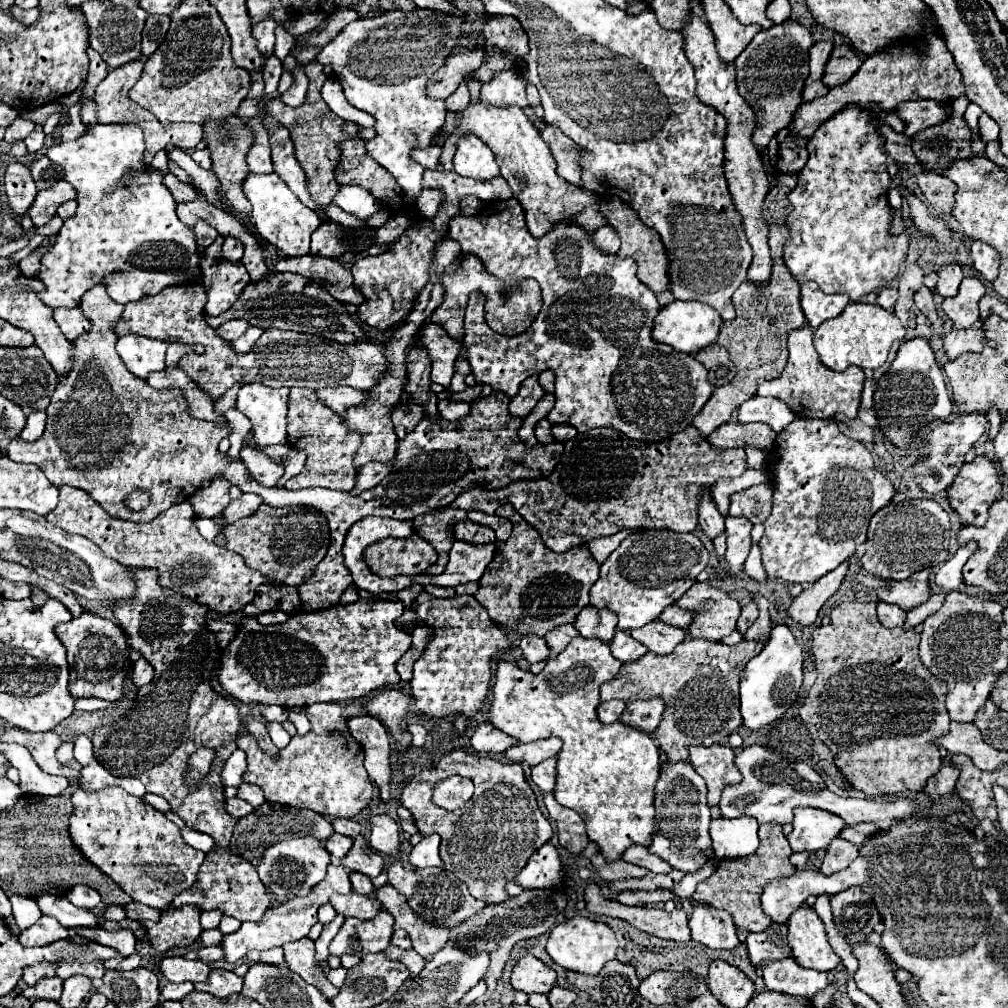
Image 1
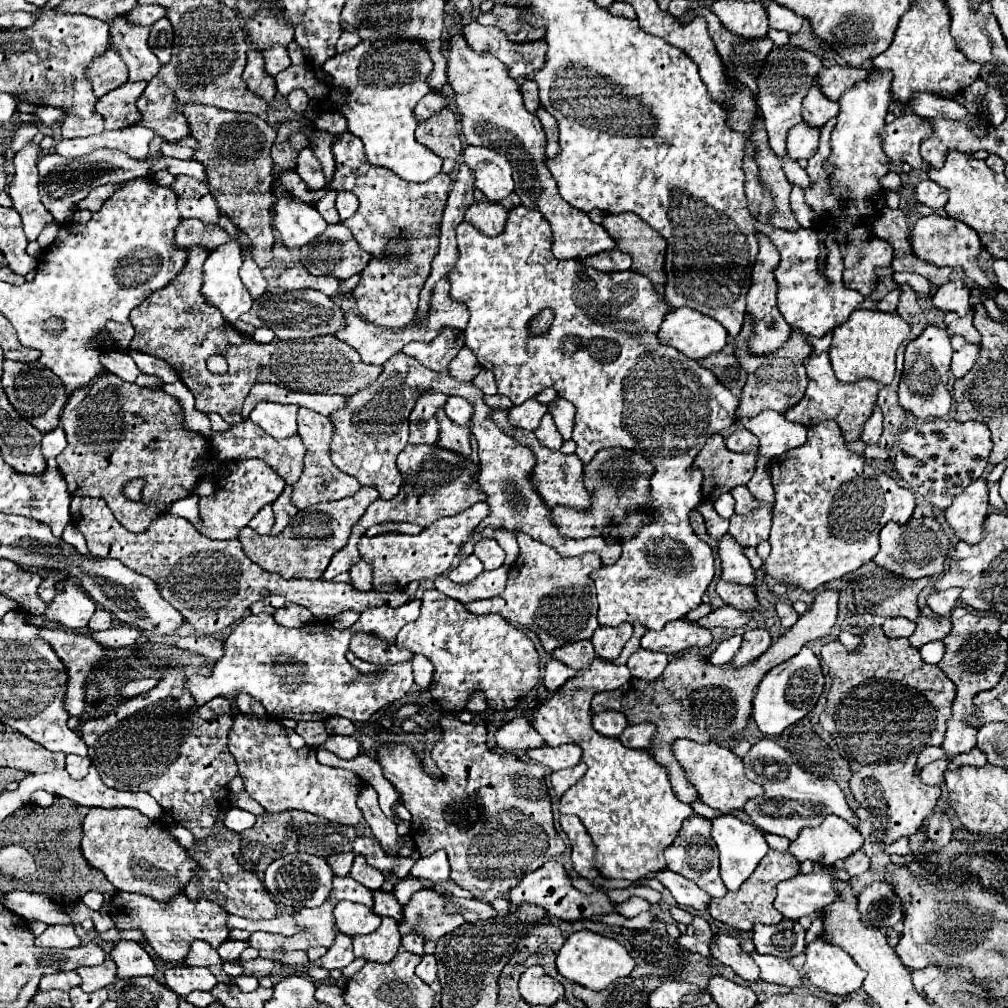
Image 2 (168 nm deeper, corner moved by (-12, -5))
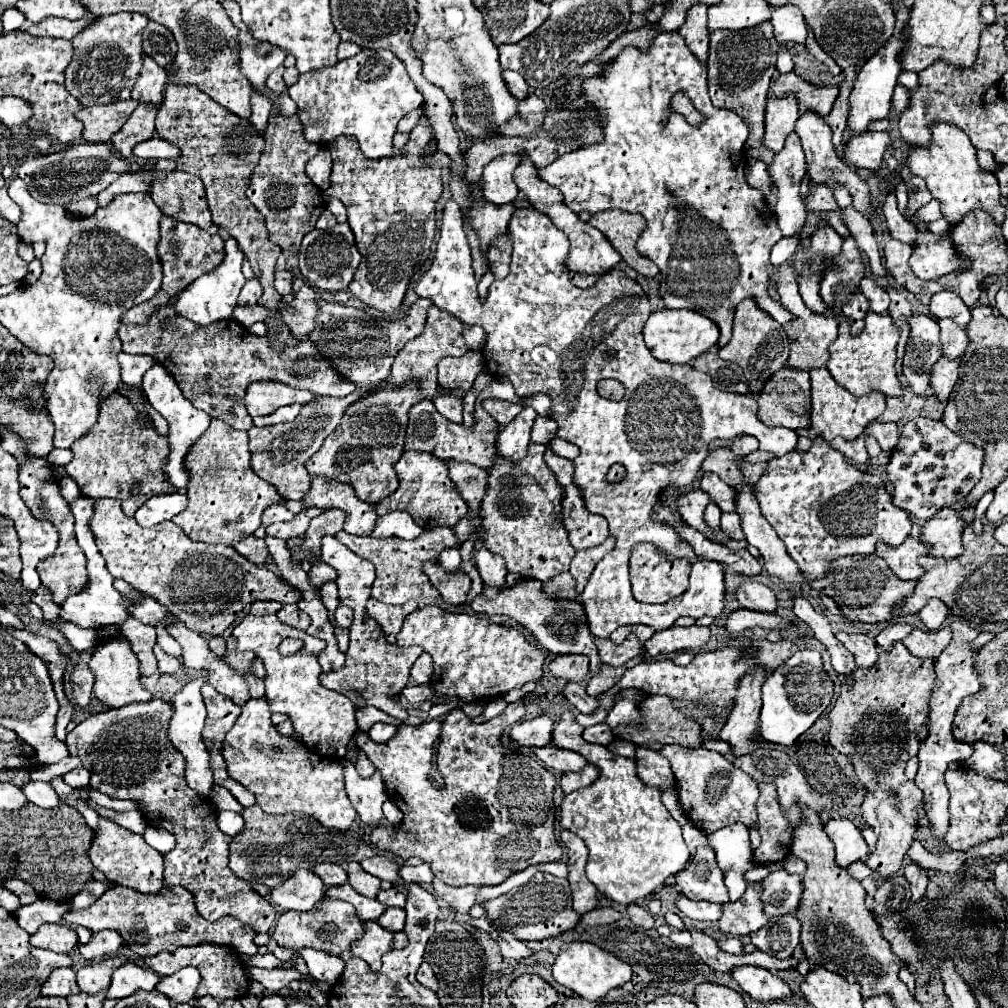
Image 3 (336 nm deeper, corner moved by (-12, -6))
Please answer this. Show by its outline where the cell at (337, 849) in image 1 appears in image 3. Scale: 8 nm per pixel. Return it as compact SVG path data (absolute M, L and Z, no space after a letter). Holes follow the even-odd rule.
M320 863L314 867L314 873L322 877L326 885L344 885L346 883L346 871L342 865L336 863Z

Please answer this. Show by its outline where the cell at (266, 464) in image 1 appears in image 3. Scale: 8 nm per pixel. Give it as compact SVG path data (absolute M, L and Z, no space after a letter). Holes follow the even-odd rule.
M212 419L208 431L190 449L186 471L190 475L188 507L172 521L194 541L236 545L260 527L260 517L266 507L280 503L276 487L250 469L248 433L226 425L222 419Z

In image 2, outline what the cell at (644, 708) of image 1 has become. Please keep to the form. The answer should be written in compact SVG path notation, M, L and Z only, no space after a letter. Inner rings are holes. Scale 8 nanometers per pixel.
M644 722L644 724L636 724L636 726L628 726L620 736L618 740L626 746L626 748L634 748L634 750L648 750L650 746L650 738L654 734L654 728L652 724Z

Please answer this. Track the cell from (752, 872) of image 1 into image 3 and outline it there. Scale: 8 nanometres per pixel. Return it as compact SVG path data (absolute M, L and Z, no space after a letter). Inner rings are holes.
M760 881L748 885L736 903L722 905L718 927L730 937L750 935L764 925L768 925L768 917L764 913L764 901L760 899Z

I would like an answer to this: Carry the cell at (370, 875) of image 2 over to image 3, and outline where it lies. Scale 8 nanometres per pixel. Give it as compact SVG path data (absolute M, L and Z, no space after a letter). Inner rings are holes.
M352 861L346 871L348 871L348 883L350 883L356 891L360 891L360 893L366 895L366 897L376 897L376 895L378 895L382 881L380 881L378 877L374 877L374 875L366 873L366 871L360 867L360 863Z

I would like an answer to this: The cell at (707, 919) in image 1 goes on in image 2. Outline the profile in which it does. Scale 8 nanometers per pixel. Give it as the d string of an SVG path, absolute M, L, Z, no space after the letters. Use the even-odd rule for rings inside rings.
M714 936L712 956L722 964L730 966L740 978L748 982L760 982L760 970L756 962L746 954L734 936Z

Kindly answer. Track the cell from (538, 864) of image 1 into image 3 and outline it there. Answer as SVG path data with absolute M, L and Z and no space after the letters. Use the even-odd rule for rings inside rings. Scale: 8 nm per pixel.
M536 873L526 885L520 885L496 899L484 901L482 907L486 909L486 915L494 919L496 925L512 931L522 941L532 941L532 939L540 941L548 937L558 937L574 929L576 923L580 921L580 915L572 909L572 895L568 881L558 879L550 873Z

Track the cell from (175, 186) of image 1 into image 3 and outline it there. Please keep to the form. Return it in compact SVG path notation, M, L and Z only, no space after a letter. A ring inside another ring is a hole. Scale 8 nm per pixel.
M172 171L162 181L154 181L152 177L150 195L166 215L194 223L202 229L214 227L204 195L204 185L198 177L180 171Z

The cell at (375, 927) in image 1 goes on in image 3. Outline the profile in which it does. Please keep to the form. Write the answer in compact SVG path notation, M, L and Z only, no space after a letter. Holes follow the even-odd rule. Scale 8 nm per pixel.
M368 921L366 933L362 939L352 943L352 955L364 959L372 971L378 971L382 967L382 955L392 949L392 931L384 931L376 921Z

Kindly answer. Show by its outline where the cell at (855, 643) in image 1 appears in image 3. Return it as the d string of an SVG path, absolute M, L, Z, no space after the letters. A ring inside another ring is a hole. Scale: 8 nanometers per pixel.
M896 641L890 651L884 651L882 647L876 649L878 649L878 661L872 667L866 669L856 667L852 675L838 675L840 693L828 713L830 719L828 737L834 749L844 753L852 761L856 775L866 789L866 797L860 807L860 813L862 819L878 835L876 849L868 857L866 865L874 869L878 877L890 877L902 867L902 859L918 831L918 811L924 805L924 793L920 791L920 787L916 787L914 781L910 781L904 775L904 767L910 757L918 755L918 747L928 735L928 713L930 713L928 701L932 697L930 693L936 681L936 671L932 659L914 657L900 641Z

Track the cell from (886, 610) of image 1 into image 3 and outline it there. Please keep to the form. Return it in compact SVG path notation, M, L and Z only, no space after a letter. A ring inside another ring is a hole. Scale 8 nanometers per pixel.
M890 623L890 625L886 625L886 627L878 633L876 643L878 643L882 649L884 649L884 647L890 649L894 641L902 641L910 631L912 631L912 627L906 625L906 623Z

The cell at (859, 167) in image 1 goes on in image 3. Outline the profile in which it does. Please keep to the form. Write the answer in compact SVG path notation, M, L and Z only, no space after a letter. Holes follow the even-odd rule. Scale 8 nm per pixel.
M892 35L892 39L876 53L872 55L864 67L860 69L854 89L850 93L850 109L848 109L848 129L850 129L850 137L852 135L862 135L868 131L870 123L886 119L890 113L890 103L892 103L892 91L898 83L898 75L902 71L896 55L902 47L902 37L900 35Z

